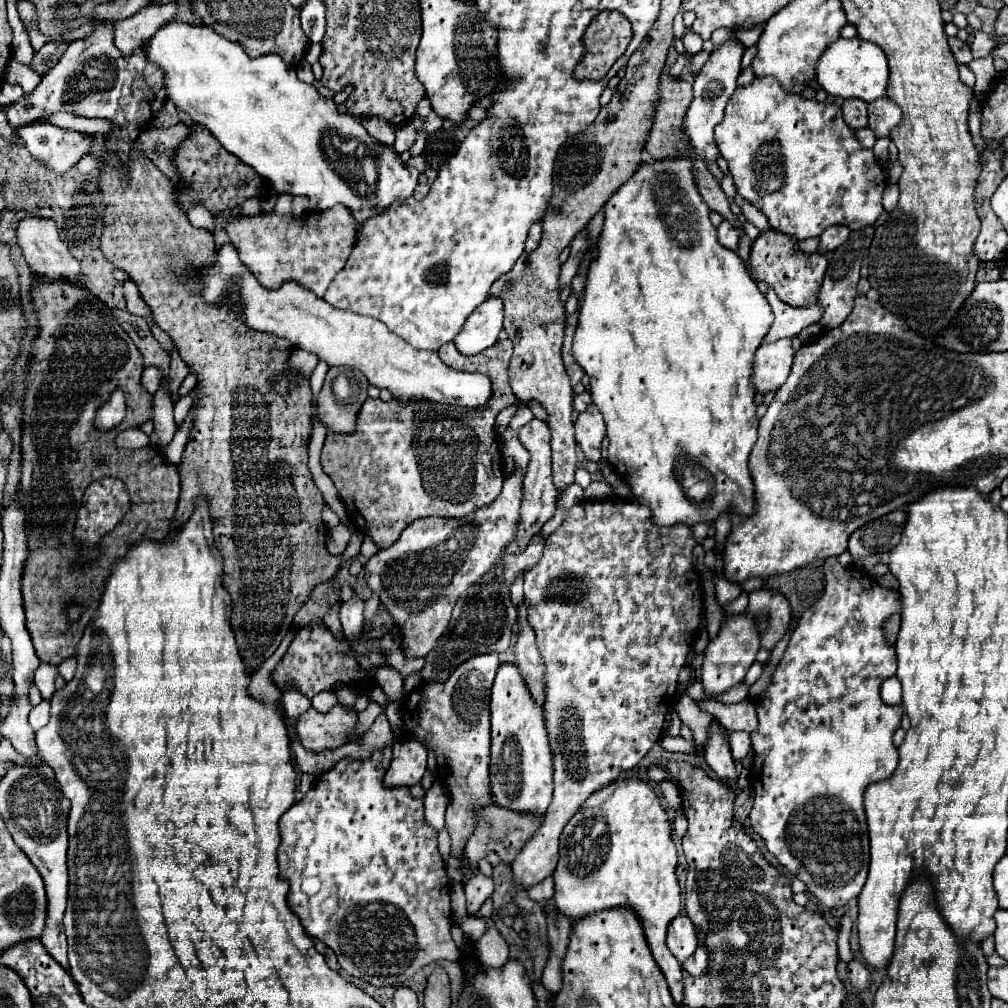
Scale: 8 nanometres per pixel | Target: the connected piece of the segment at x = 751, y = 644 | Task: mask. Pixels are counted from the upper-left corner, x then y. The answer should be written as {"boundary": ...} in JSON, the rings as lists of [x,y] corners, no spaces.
{"boundary":[[[745,615],[731,617],[719,629],[719,635],[707,645],[707,651],[705,651],[705,659],[703,659],[703,667],[701,667],[701,685],[703,685],[705,695],[709,699],[715,699],[717,695],[721,695],[721,693],[729,691],[731,687],[735,687],[737,683],[741,683],[743,677],[747,675],[747,669],[755,661],[757,651],[759,651],[759,633],[753,627],[753,619],[749,619]]]}

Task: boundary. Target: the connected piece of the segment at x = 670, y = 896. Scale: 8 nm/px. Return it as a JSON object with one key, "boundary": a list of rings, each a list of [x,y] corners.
{"boundary":[[[627,779],[627,781],[619,781],[619,783],[611,783],[603,787],[601,791],[591,795],[585,801],[585,807],[581,807],[569,819],[559,841],[561,841],[559,863],[553,873],[557,911],[575,921],[575,919],[583,919],[587,915],[595,915],[599,911],[613,909],[613,907],[633,909],[641,921],[653,959],[663,971],[675,1003],[679,1003],[683,997],[683,969],[665,945],[667,927],[671,919],[677,917],[677,913],[681,911],[681,889],[675,877],[677,851],[671,839],[671,825],[669,825],[667,813],[659,805],[659,799],[651,791],[651,785],[641,779]]]}

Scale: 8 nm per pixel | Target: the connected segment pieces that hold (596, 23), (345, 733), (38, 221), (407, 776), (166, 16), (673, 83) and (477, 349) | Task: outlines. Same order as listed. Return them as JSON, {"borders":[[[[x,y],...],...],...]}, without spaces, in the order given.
{"borders":[[[[603,11],[587,27],[583,38],[585,55],[573,77],[597,81],[625,53],[631,41],[631,23],[617,11]]],[[[335,703],[327,713],[309,709],[297,721],[297,735],[305,749],[321,753],[335,751],[341,745],[349,743],[359,725],[359,713],[353,707]]],[[[29,215],[17,223],[15,235],[17,235],[17,245],[21,247],[23,257],[29,263],[33,273],[43,275],[47,279],[67,279],[67,281],[79,283],[79,275],[81,275],[79,261],[71,257],[67,243],[63,239],[59,239],[59,229],[57,229],[53,219]]],[[[397,739],[383,783],[385,787],[411,787],[421,783],[425,769],[427,769],[425,745],[411,739]]],[[[159,3],[147,5],[145,9],[137,11],[133,17],[117,21],[115,25],[115,45],[119,47],[121,55],[129,57],[135,49],[139,49],[149,35],[153,35],[161,25],[169,23],[177,13],[177,3]]],[[[661,73],[659,101],[657,101],[657,107],[655,107],[651,131],[649,131],[647,141],[645,141],[645,151],[649,153],[649,157],[665,159],[665,157],[671,157],[671,155],[683,155],[685,153],[687,143],[681,135],[681,123],[683,123],[683,115],[685,115],[691,99],[693,99],[693,93],[691,93],[691,85],[687,81],[683,81],[681,77],[673,77],[669,73]]],[[[497,297],[485,299],[473,315],[469,315],[465,327],[455,339],[457,349],[463,355],[477,355],[497,343],[503,329],[503,303]]]]}

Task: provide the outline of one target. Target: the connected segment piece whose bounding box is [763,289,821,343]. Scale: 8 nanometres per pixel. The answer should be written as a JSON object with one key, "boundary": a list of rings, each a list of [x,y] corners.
{"boundary":[[[773,289],[767,291],[767,301],[775,313],[775,323],[771,325],[769,333],[765,335],[765,343],[783,339],[783,337],[795,337],[799,335],[805,327],[813,325],[821,317],[821,307],[811,305],[811,307],[791,307],[783,303]]]}

